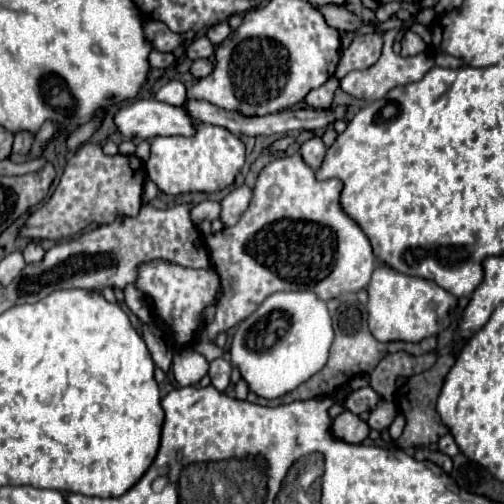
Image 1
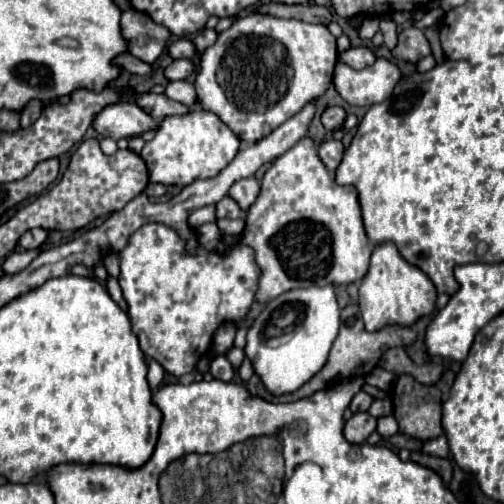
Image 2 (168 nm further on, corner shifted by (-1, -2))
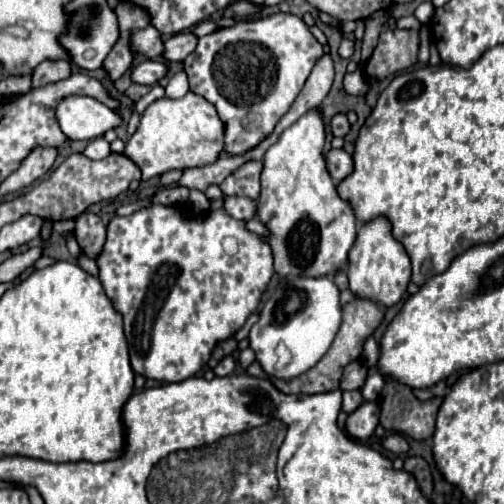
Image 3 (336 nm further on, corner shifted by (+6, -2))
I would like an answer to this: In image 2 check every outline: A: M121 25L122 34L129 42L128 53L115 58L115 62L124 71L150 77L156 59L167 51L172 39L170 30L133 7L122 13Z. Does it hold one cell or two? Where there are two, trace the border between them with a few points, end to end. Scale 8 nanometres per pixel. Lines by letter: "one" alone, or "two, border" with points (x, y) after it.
A: two, border (128, 53), (140, 60), (154, 64)

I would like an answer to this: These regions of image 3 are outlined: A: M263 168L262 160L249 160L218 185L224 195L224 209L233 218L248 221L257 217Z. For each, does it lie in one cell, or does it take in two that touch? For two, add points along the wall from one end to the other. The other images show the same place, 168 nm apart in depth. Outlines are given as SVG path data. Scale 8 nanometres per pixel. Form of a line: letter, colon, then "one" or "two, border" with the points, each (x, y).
A: two, border (224, 197), (246, 195), (256, 199)

